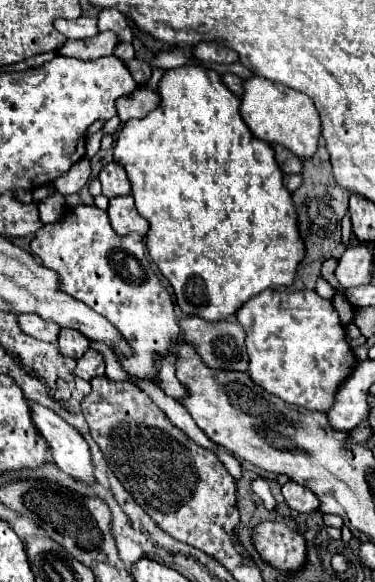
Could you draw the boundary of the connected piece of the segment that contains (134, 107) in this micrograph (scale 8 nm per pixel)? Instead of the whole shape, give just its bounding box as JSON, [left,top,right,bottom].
[117,87,159,123]

